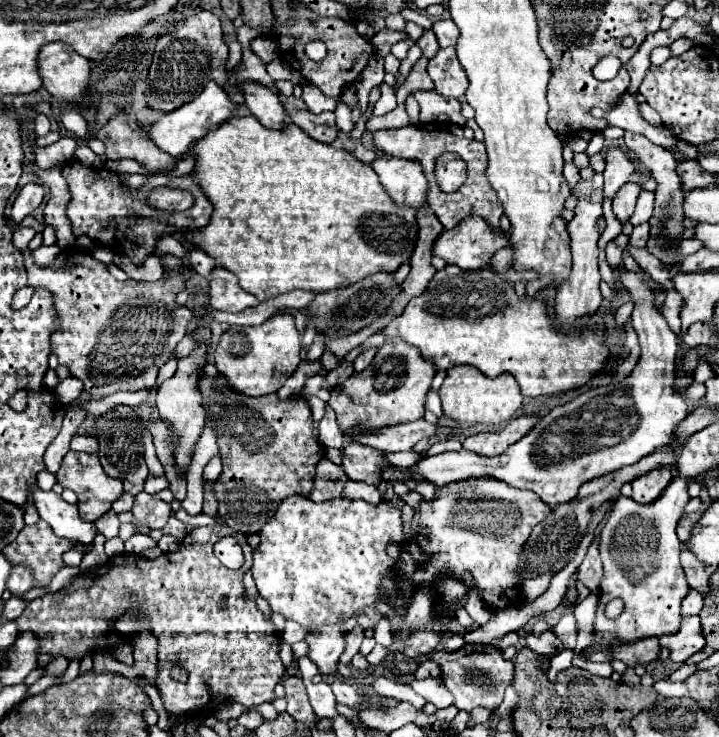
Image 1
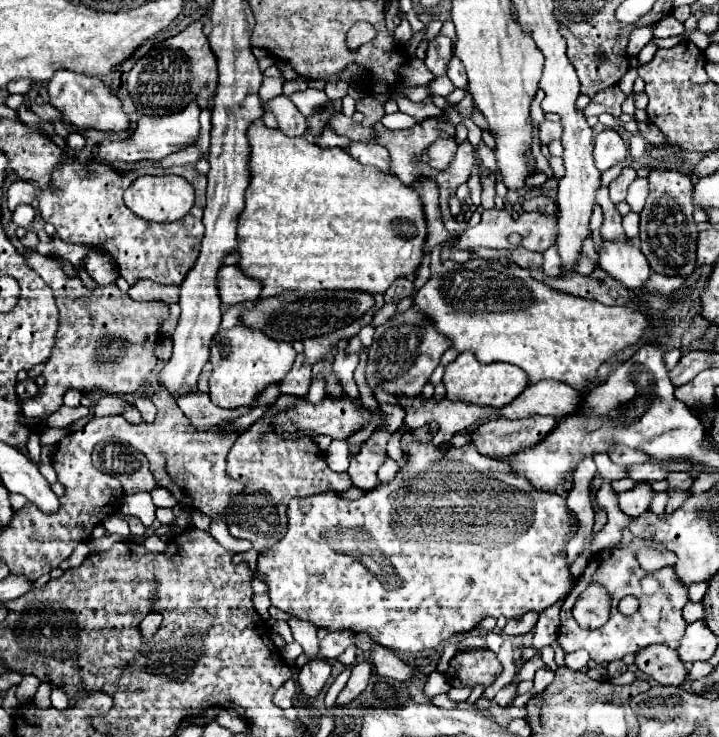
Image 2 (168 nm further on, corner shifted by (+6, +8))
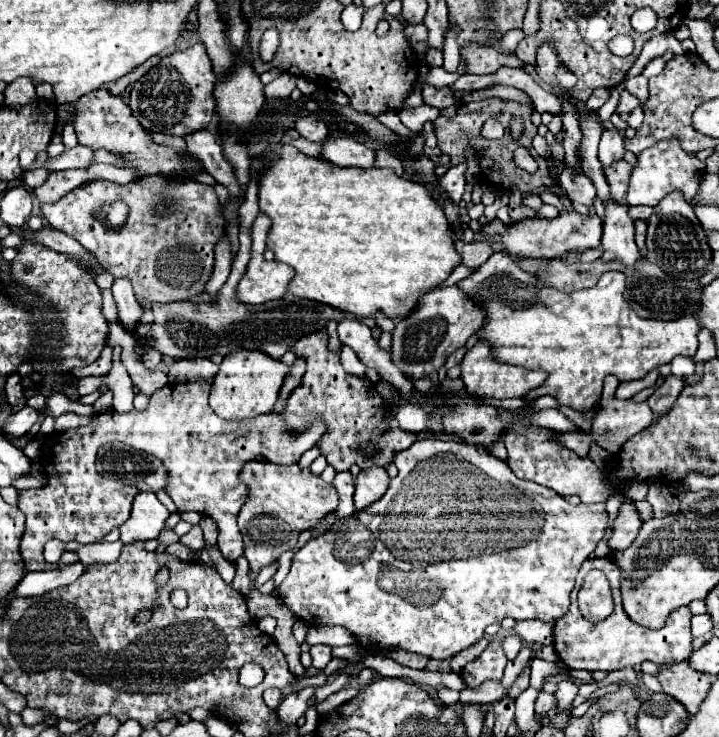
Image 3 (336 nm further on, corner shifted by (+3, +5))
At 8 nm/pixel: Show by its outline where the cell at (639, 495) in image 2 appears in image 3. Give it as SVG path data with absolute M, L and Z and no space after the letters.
M624 503L618 511L614 525L612 525L612 535L608 539L608 547L612 551L624 551L636 539L640 525L642 525L642 521L640 521L634 505Z

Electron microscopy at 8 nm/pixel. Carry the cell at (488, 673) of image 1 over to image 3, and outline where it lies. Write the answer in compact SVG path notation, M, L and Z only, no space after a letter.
M490 639L490 645L484 649L484 653L468 663L462 671L462 679L466 681L468 687L478 687L480 683L488 681L488 679L502 679L504 667L506 667L508 659L502 653L502 641L500 639Z

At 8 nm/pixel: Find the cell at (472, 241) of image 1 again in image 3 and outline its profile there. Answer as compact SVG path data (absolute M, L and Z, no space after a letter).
M590 211L590 215L582 213L560 213L554 219L524 219L516 225L506 227L500 219L494 219L492 223L484 225L484 235L494 237L500 235L504 241L504 247L510 255L522 255L522 257L558 257L568 251L586 251L600 245L602 239L602 219Z

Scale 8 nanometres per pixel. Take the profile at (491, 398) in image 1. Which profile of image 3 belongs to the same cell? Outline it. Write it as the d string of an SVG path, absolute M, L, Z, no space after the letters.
M478 341L472 349L462 359L462 381L472 395L480 395L486 399L510 399L510 397L524 397L530 389L540 387L548 373L544 369L524 369L524 367L514 367L514 365L504 365L494 361L492 349L486 341Z

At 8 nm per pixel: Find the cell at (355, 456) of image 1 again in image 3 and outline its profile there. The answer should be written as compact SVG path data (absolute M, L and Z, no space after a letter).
M372 467L368 471L362 471L356 477L356 491L354 491L354 505L358 511L364 511L368 505L372 505L374 501L378 501L386 489L388 489L390 477L386 473L386 469L382 467Z

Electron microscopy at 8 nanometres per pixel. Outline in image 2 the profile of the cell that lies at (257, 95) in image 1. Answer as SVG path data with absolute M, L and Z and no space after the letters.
M275 96L269 102L263 102L263 112L271 112L277 118L279 130L287 136L301 136L305 134L305 116L295 108L295 104L287 96Z

